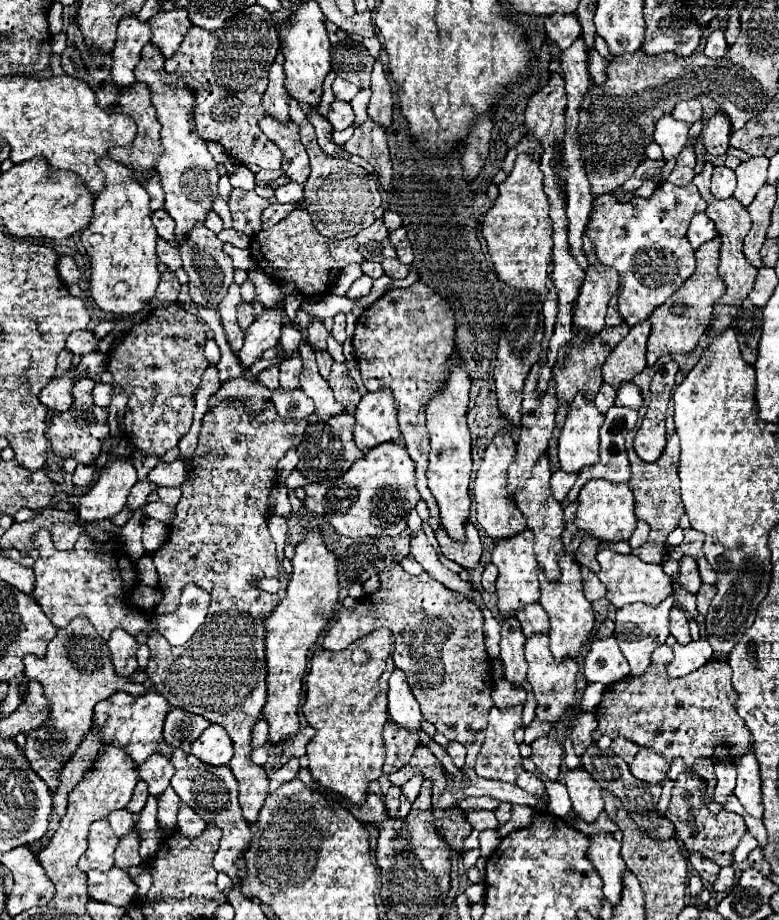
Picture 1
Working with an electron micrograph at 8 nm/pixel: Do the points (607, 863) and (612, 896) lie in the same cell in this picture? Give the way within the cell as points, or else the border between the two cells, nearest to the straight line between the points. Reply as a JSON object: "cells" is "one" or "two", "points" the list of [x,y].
{"cells":"one","points":[[611,880]]}

